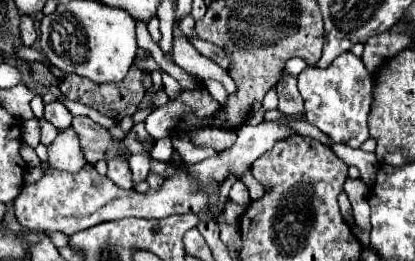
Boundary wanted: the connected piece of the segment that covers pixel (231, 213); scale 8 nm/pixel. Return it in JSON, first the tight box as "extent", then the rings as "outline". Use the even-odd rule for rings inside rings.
{"extent":[225,202,245,224],"outline":[[[227,202],[227,208],[225,208],[225,222],[237,224],[237,222],[239,222],[239,216],[241,216],[243,212],[245,212],[245,208],[235,206],[233,202]]]}

